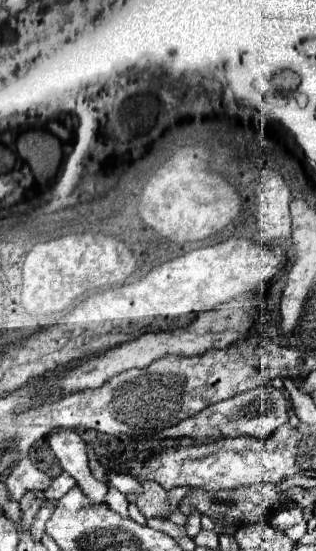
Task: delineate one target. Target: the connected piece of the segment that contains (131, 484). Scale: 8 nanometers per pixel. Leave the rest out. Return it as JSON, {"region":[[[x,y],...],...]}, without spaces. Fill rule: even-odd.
{"region":[[[112,469],[108,471],[108,487],[114,487],[124,495],[142,495],[144,493],[142,483],[136,477],[132,477],[128,473],[118,473]]]}

